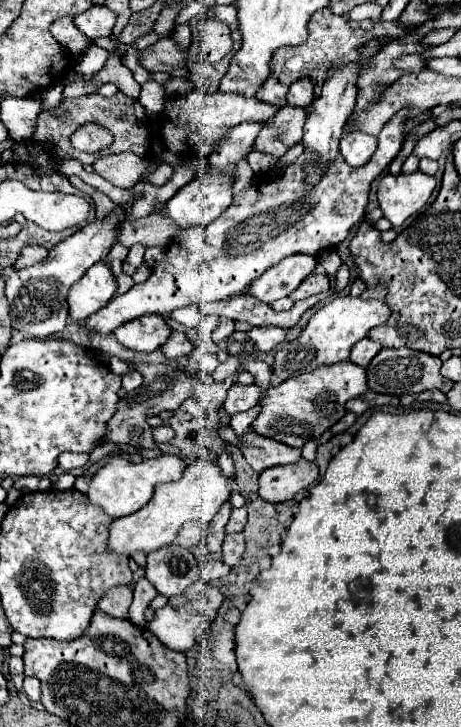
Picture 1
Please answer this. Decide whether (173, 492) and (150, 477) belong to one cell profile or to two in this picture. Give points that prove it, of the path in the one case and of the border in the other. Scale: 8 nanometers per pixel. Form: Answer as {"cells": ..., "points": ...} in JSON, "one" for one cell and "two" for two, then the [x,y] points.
{"cells":"two","points":[[114,520],[140,511],[151,500],[157,485],[179,480],[183,476],[183,471],[187,465]]}

